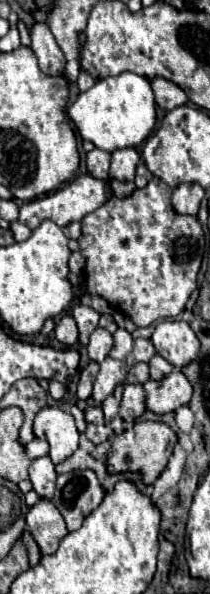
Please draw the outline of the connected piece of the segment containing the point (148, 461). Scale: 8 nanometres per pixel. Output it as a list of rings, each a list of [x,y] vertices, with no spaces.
[[[157,421],[135,423],[135,427],[117,435],[113,440],[109,457],[107,457],[107,471],[109,473],[127,473],[127,471],[141,473],[143,483],[151,485],[163,473],[175,443],[177,443],[177,435],[165,423],[157,423]]]

